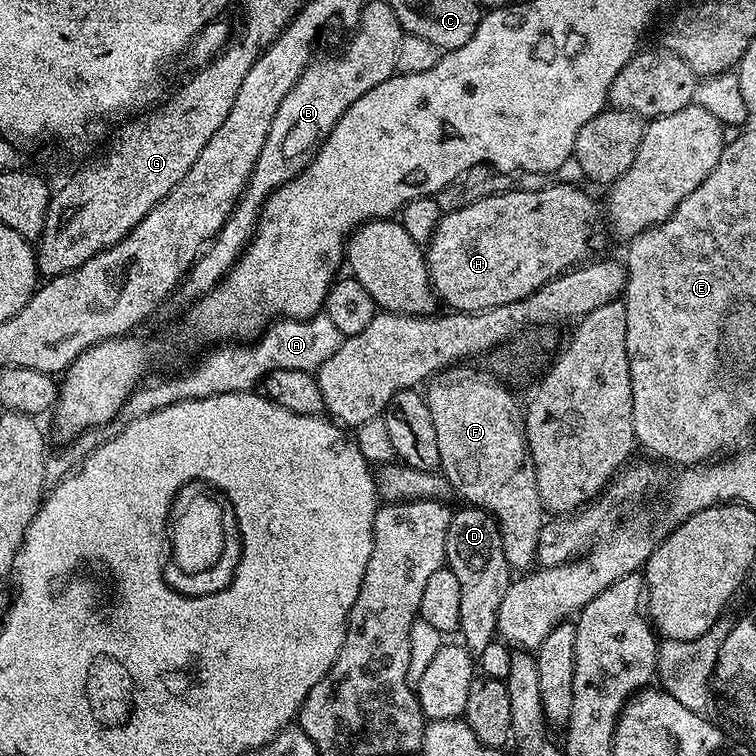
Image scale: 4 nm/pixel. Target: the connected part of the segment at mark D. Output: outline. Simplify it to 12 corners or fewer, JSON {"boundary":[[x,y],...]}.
{"boundary":[[457,507],[444,559],[462,593],[459,639],[497,639],[510,583],[502,534],[481,508]]}

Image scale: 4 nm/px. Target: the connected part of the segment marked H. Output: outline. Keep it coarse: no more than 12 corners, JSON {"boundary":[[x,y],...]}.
{"boundary":[[548,182],[445,212],[426,245],[457,312],[589,259],[602,208]]}

